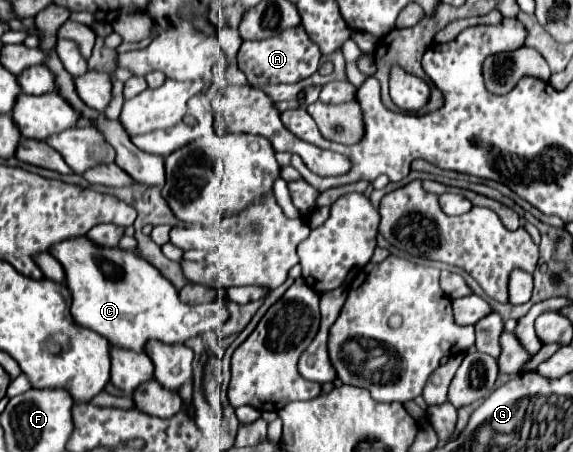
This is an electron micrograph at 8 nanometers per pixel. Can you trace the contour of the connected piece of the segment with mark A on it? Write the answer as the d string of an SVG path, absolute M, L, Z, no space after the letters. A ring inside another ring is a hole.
M301 25L285 29L269 39L243 43L237 53L239 69L247 75L249 85L265 85L265 83L297 83L309 75L313 75L319 67L319 47L305 35Z

